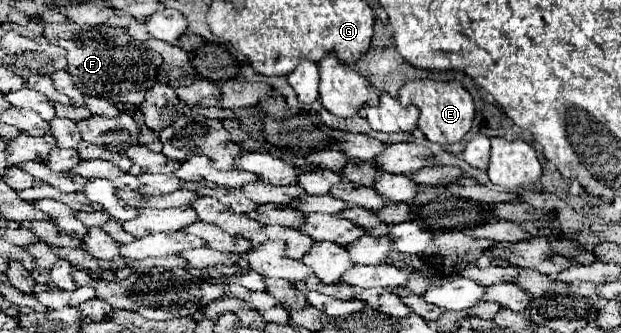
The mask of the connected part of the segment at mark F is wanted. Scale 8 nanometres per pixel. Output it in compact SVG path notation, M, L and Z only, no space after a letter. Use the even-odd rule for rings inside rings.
M74 22L64 24L44 24L42 36L66 50L68 68L66 72L72 76L76 88L84 96L106 98L114 104L134 104L138 106L150 88L156 82L158 68L162 66L162 58L154 50L150 50L144 42L130 38L122 28L112 26L78 26Z

